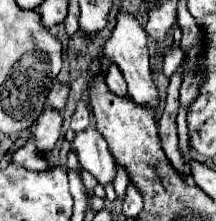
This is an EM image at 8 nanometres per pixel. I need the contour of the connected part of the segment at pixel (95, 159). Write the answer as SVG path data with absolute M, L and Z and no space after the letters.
M89 125L87 131L79 131L71 141L71 147L77 153L81 167L87 169L101 185L113 181L115 159L97 127Z

